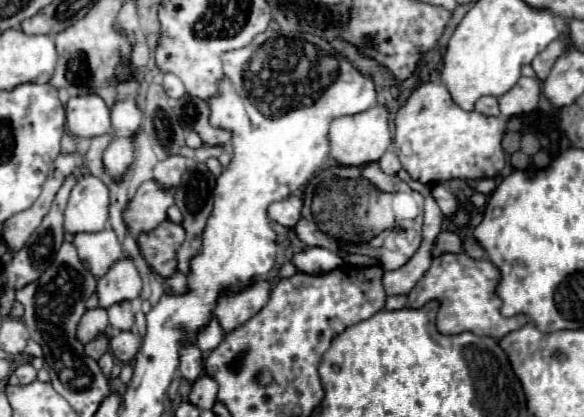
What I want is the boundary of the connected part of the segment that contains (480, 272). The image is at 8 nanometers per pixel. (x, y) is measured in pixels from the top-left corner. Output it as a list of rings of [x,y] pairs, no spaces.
[[[465,252],[433,258],[431,268],[425,272],[425,276],[419,280],[419,284],[409,292],[407,306],[421,308],[429,300],[439,300],[441,308],[437,314],[437,330],[441,334],[461,334],[461,332],[473,332],[477,336],[491,336],[491,338],[503,338],[509,332],[525,326],[529,318],[525,314],[517,314],[511,318],[501,316],[501,298],[497,296],[497,284],[501,280],[501,272],[497,266],[489,260],[473,260]]]

